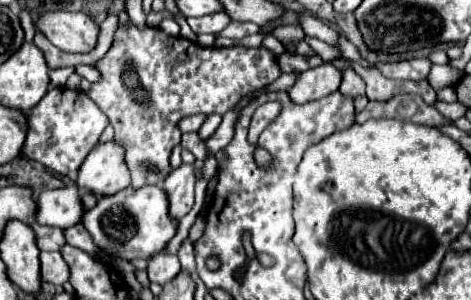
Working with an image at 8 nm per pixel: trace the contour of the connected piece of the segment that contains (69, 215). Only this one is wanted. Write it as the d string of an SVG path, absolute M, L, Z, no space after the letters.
M76 184L58 190L44 190L38 198L38 222L46 226L70 228L82 220L84 206Z

